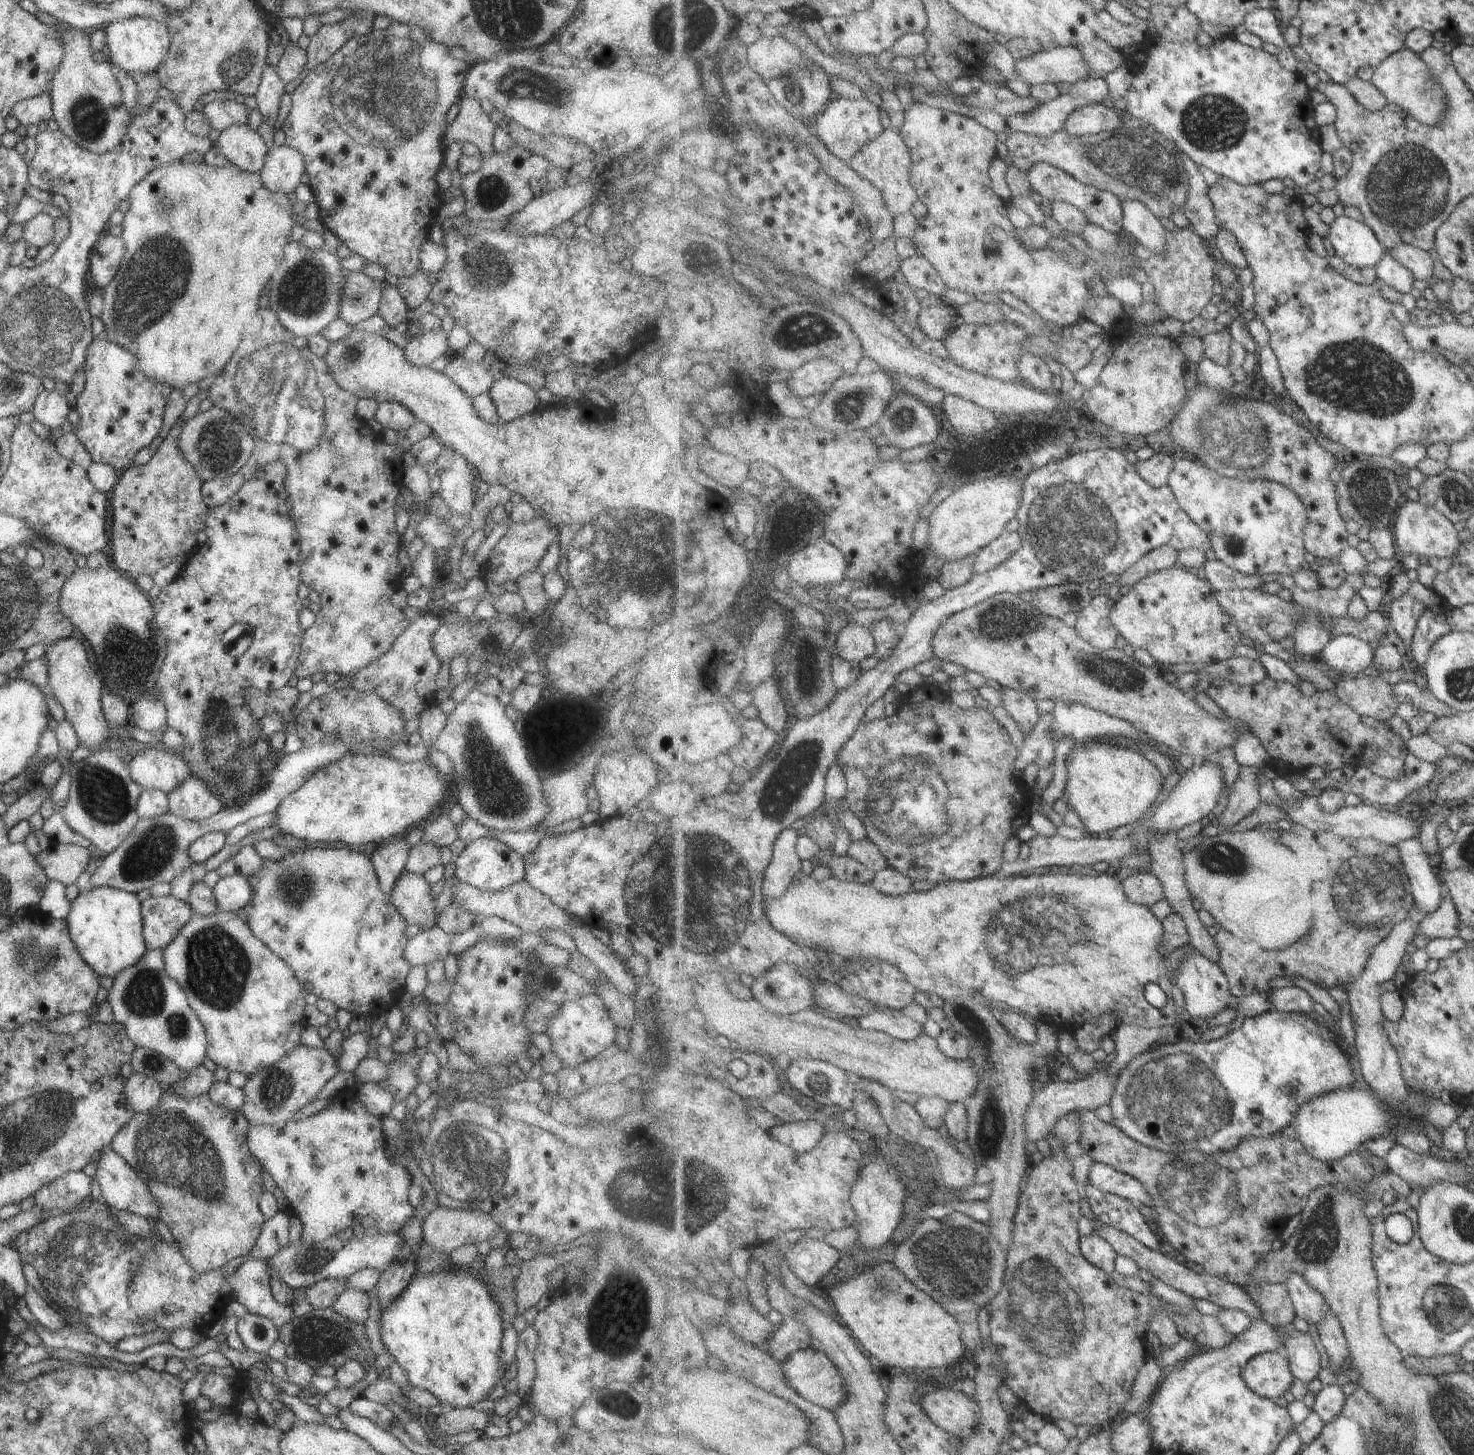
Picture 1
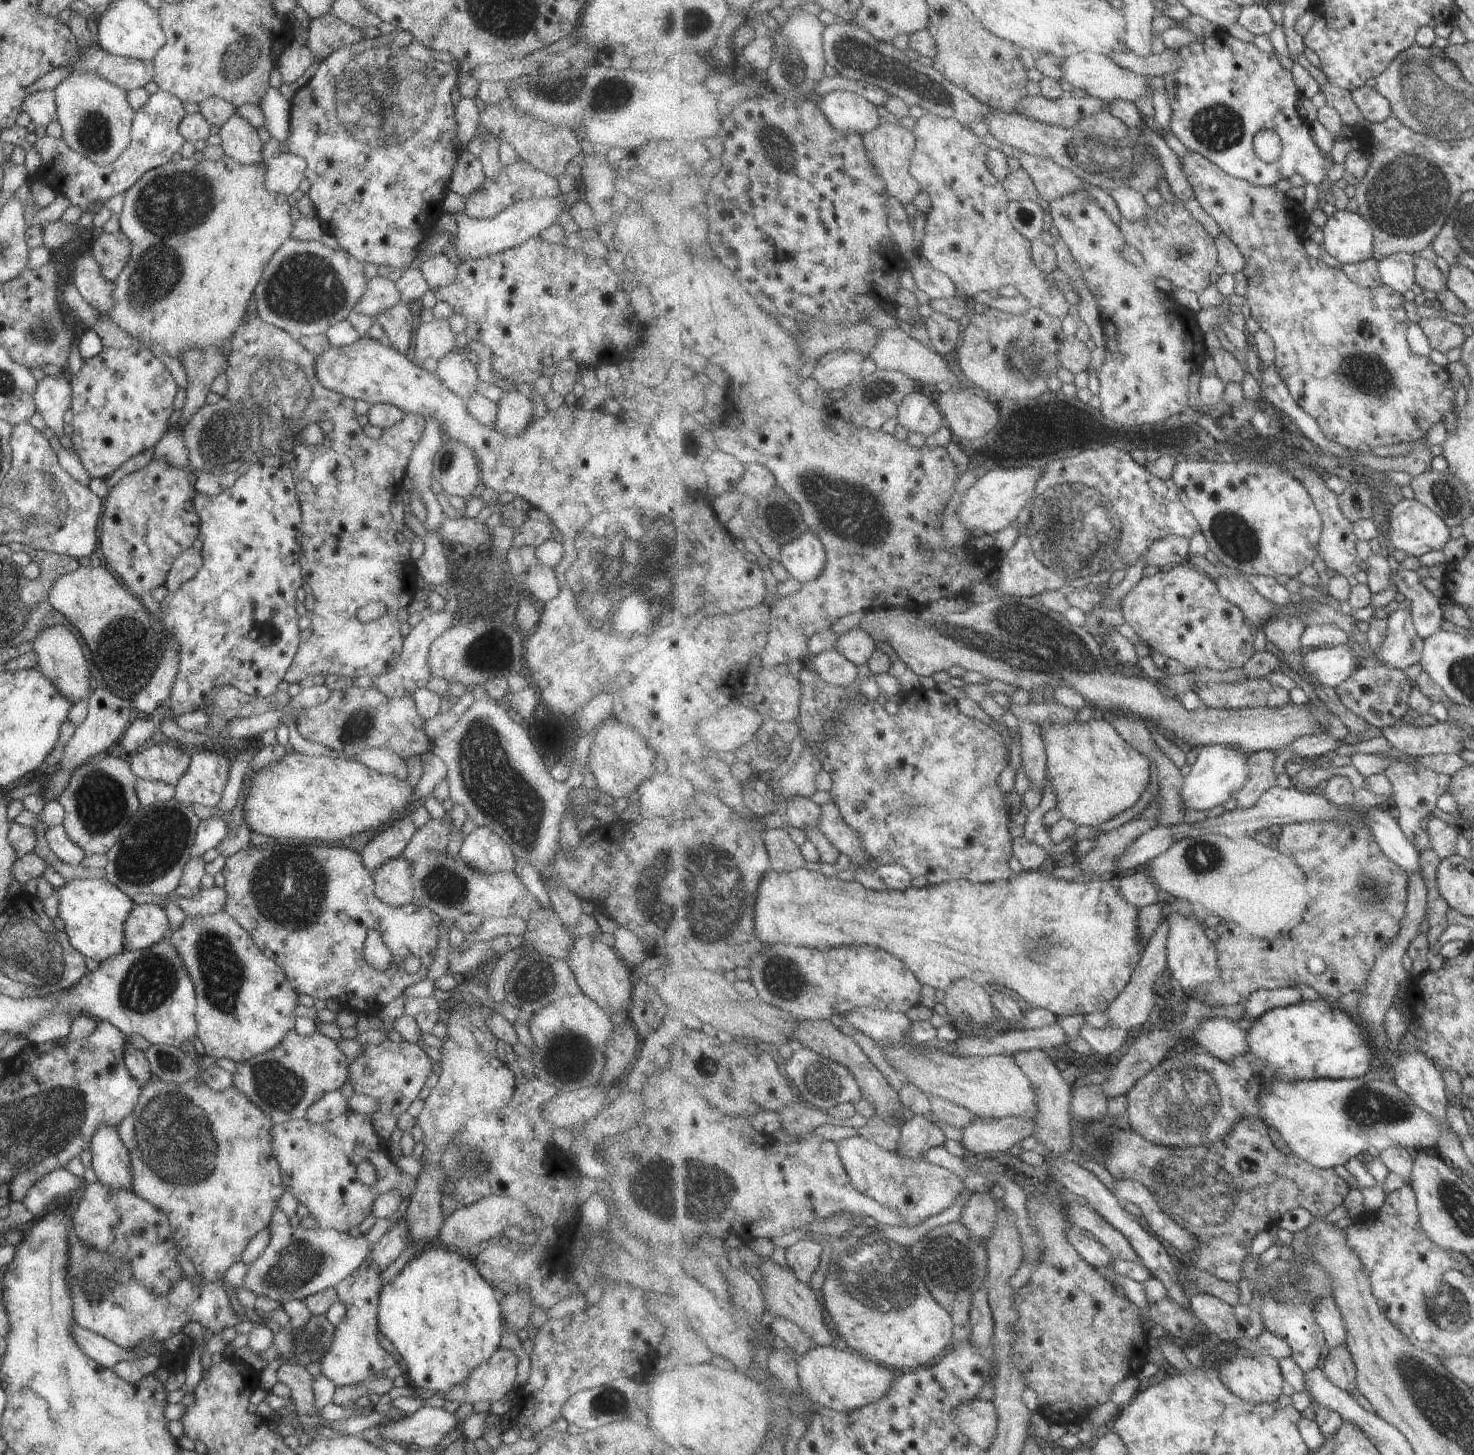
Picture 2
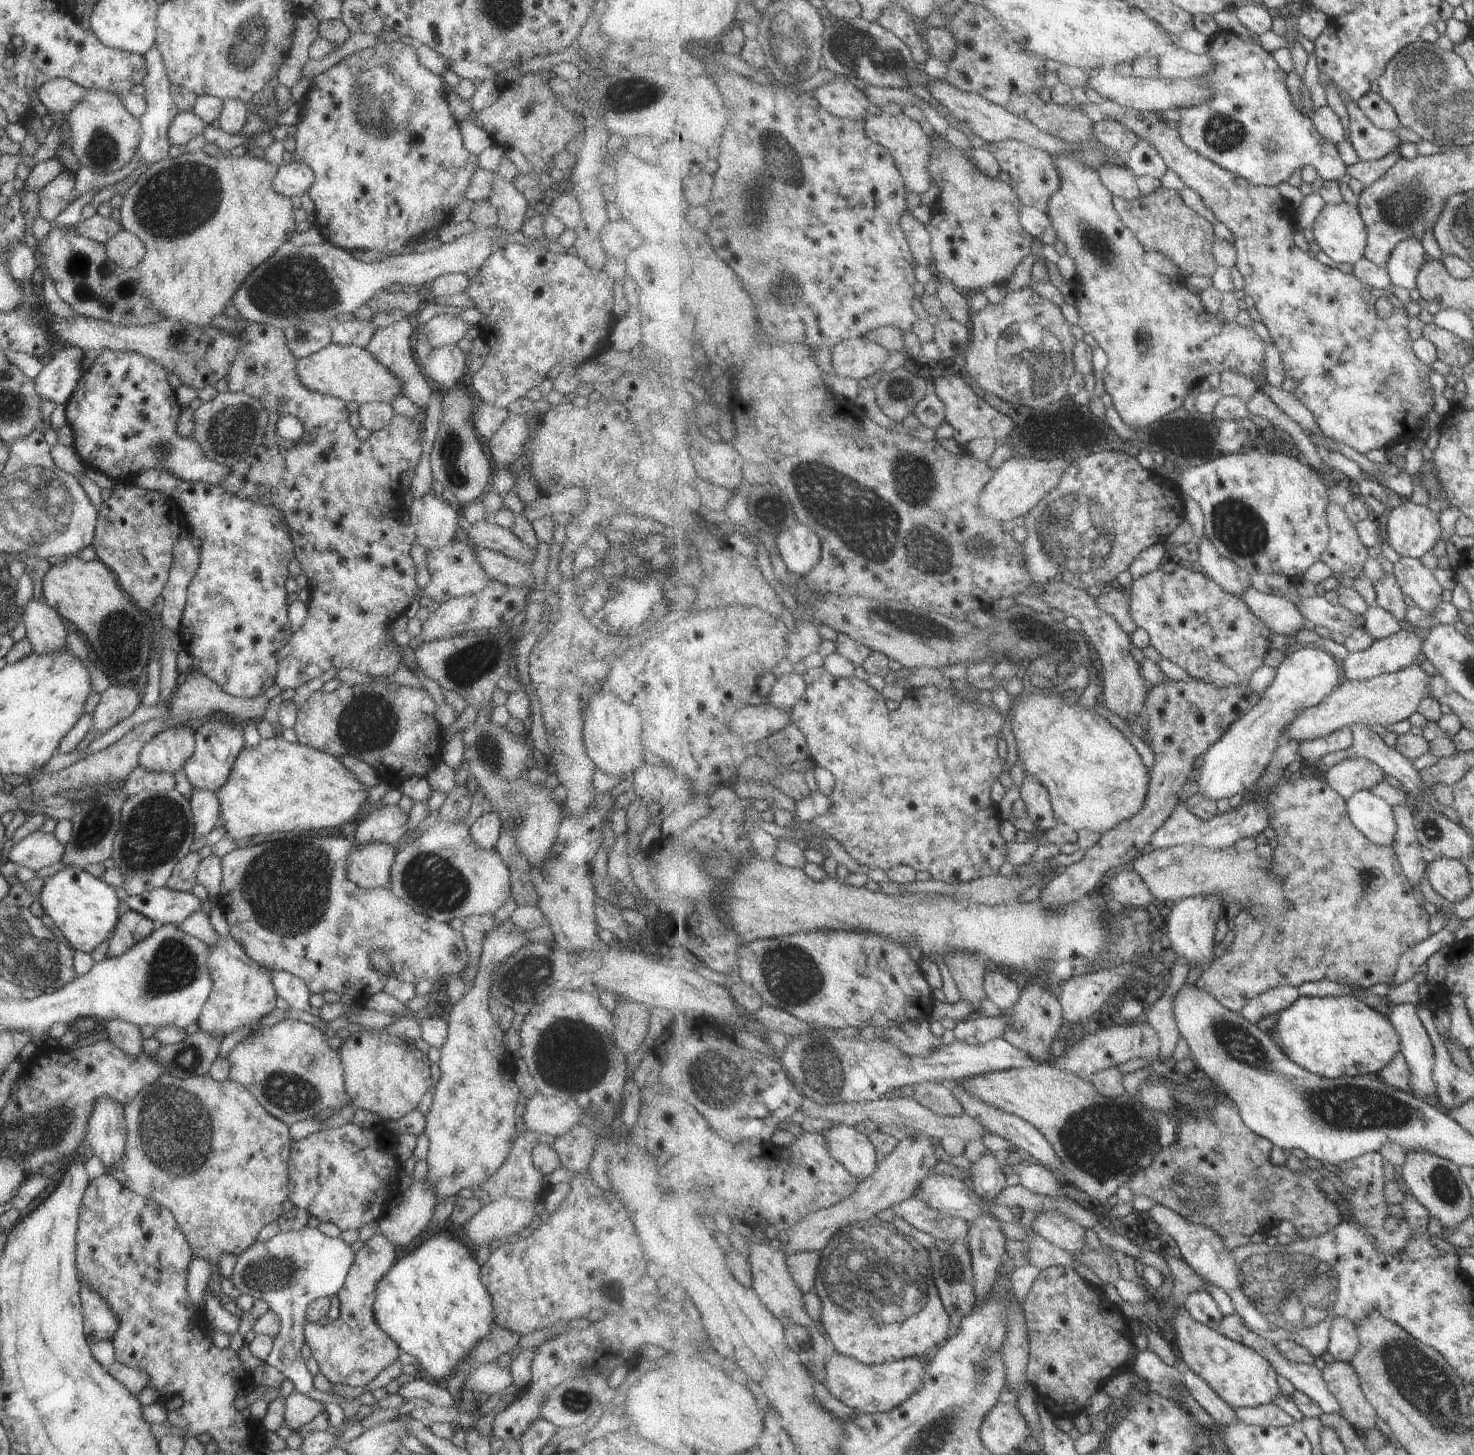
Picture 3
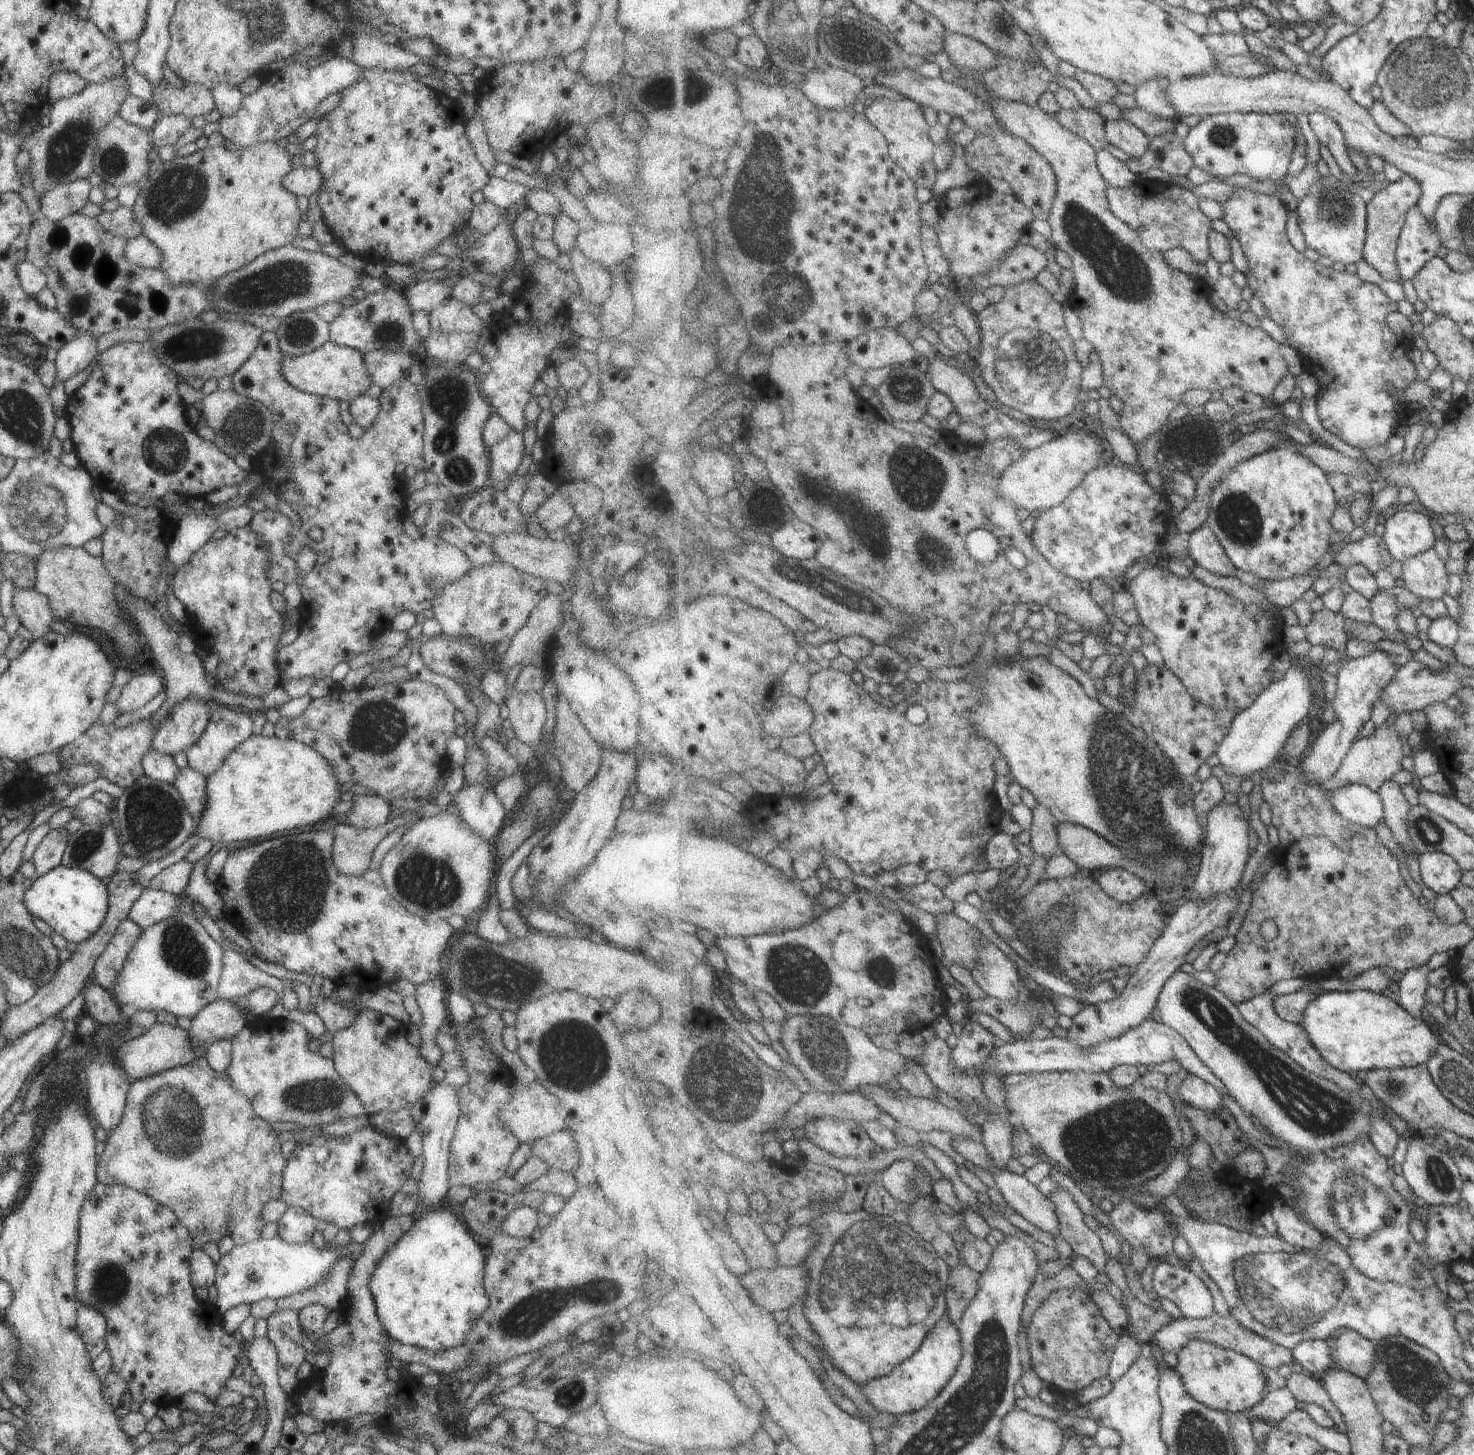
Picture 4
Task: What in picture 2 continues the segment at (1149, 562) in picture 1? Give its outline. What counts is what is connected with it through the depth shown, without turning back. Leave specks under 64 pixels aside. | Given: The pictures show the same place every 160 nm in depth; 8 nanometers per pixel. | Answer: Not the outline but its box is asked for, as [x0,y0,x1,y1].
[1148,536,1191,572]

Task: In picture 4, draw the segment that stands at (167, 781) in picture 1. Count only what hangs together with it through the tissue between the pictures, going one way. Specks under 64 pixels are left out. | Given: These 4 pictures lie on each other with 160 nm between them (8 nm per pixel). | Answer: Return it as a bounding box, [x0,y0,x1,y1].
[150,696,212,756]

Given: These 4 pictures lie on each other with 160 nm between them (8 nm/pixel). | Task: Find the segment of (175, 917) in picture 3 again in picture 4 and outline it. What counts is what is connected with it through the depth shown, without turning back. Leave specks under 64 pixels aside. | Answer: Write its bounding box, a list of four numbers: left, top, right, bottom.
[127,888,180,929]

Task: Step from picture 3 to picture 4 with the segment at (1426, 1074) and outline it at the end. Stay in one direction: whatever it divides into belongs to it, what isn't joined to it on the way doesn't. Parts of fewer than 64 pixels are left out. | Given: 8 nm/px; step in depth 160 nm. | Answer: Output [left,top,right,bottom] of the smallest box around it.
[1399,966,1430,1018]

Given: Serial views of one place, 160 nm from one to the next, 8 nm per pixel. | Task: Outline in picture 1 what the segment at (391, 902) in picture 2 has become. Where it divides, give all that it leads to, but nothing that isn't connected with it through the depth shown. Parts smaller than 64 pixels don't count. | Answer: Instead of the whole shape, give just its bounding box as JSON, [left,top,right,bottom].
[389,871,437,930]

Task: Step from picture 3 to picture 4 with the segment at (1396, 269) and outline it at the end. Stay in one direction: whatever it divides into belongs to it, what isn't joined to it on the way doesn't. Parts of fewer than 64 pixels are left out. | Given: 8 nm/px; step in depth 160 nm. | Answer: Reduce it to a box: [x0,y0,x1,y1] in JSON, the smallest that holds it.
[1397,206,1444,281]

